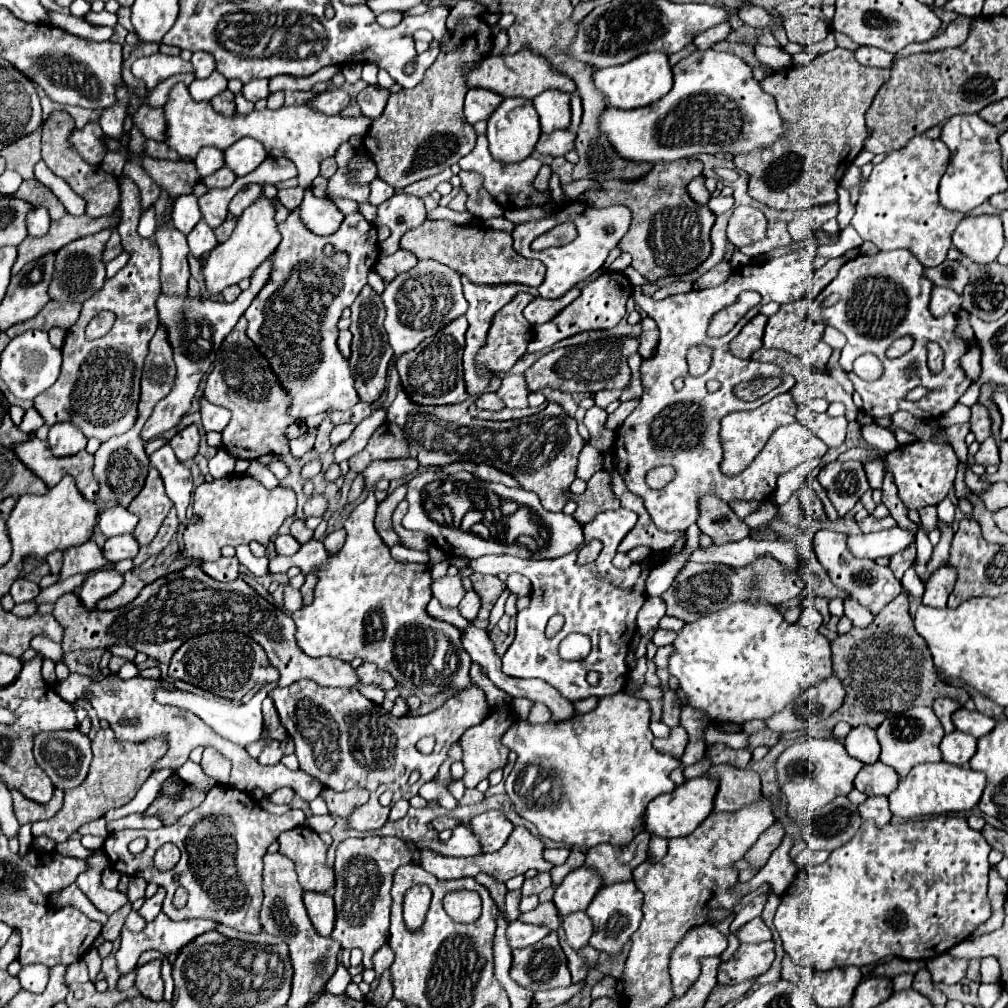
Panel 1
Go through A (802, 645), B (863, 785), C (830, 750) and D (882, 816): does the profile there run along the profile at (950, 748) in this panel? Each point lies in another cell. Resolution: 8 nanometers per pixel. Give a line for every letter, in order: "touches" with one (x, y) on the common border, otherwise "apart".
A: apart
B: apart
C: apart
D: apart

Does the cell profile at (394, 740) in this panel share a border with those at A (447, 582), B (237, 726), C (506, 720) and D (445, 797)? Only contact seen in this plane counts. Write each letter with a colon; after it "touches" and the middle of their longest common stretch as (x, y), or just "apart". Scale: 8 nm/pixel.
A: apart
B: touches (271, 689)
C: touches (474, 725)
D: touches (425, 783)

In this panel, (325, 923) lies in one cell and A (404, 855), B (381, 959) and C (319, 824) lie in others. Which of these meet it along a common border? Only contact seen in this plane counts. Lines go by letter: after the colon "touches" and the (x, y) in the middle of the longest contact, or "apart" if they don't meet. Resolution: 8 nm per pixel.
A: touches (335, 916)
B: apart
C: apart

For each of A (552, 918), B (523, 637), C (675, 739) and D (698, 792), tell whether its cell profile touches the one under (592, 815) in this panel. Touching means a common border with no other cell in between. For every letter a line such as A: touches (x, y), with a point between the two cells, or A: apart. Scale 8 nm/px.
A: apart
B: touches (610, 695)
C: touches (661, 751)
D: touches (651, 801)

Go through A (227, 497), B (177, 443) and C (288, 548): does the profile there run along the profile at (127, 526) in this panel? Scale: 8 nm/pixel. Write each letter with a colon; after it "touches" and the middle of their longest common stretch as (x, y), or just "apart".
A: apart
B: apart
C: apart

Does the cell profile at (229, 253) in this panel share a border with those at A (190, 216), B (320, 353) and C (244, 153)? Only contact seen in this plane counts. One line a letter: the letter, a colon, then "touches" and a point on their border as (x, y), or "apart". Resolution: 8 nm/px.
A: apart
B: touches (280, 235)
C: apart

